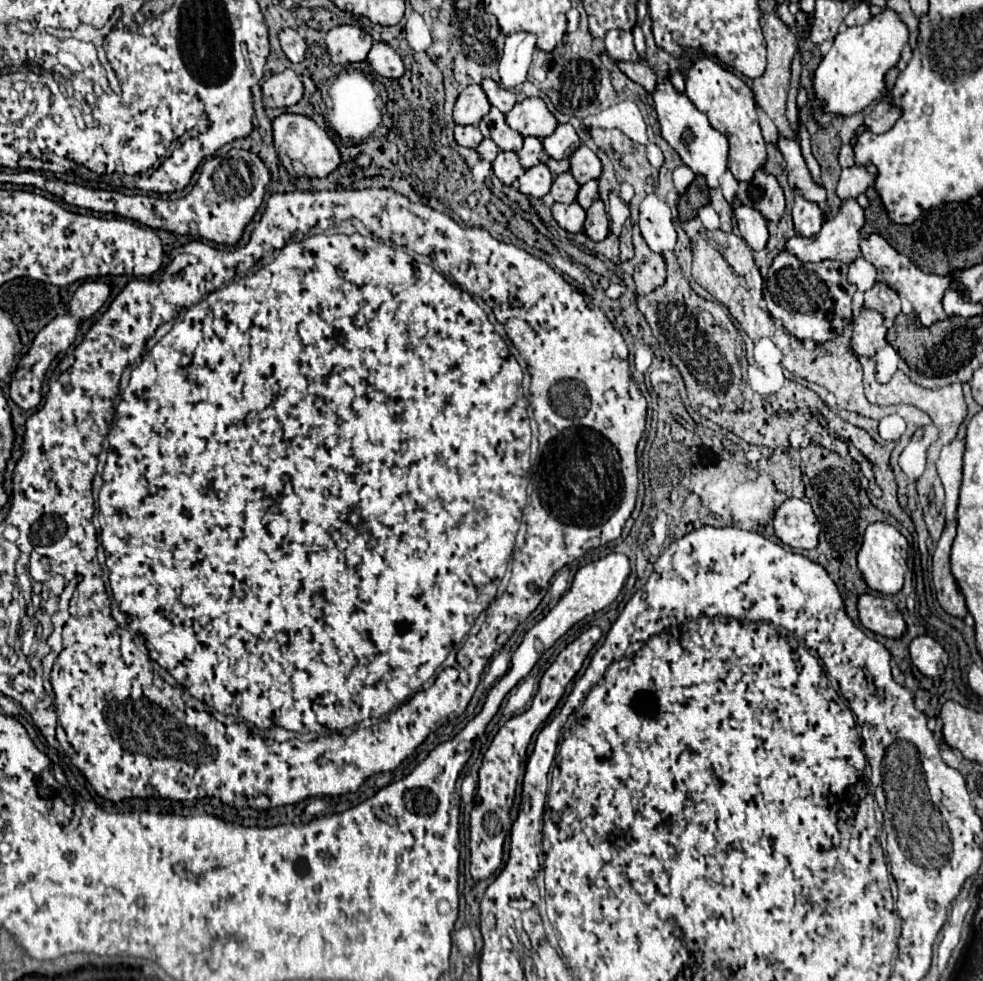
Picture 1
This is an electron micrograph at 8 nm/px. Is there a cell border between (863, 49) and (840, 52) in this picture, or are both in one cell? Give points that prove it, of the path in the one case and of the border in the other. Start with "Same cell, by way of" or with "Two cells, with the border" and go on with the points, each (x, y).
Same cell, by way of (851, 49)

